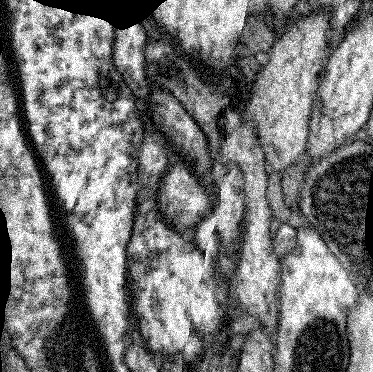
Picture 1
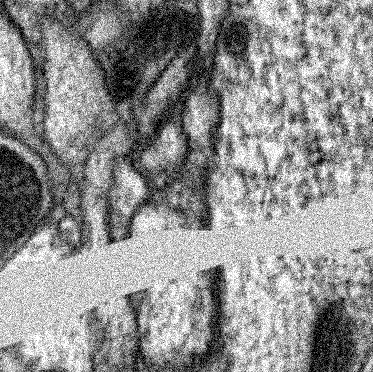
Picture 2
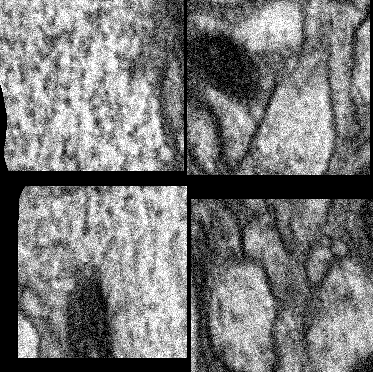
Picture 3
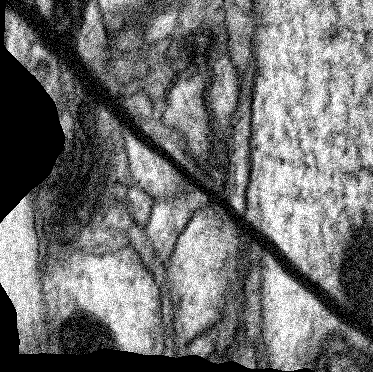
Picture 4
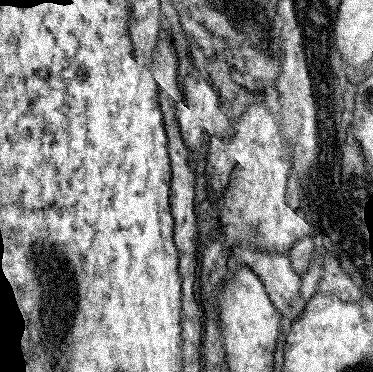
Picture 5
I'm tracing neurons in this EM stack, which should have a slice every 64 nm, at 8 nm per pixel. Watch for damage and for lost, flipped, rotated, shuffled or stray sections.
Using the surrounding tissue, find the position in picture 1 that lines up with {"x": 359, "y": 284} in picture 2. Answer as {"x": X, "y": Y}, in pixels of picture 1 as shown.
{"x": 40, "y": 279}

